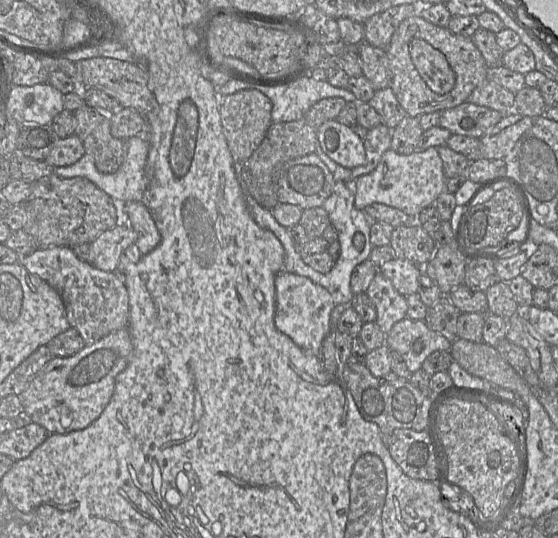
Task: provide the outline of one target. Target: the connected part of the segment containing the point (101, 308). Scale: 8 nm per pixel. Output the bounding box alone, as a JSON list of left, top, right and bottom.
[19,246,129,345]

